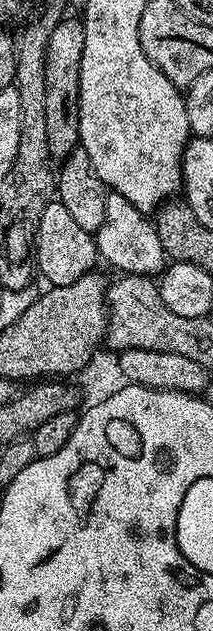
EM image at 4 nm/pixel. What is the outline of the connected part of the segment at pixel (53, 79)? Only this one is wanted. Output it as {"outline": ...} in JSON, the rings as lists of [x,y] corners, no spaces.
{"outline":[[[64,18],[49,34],[45,50],[45,130],[49,132],[52,157],[62,158],[79,144],[79,75],[81,50],[85,50],[85,30],[82,19]]]}

